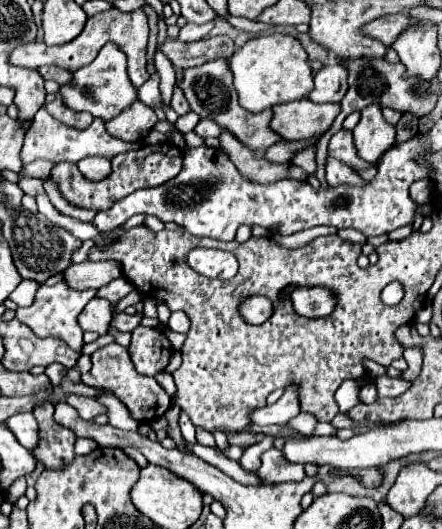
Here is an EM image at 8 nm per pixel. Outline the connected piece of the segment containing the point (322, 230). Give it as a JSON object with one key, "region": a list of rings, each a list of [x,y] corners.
{"region":[[[314,226],[314,228],[308,228],[304,232],[296,232],[296,234],[290,234],[290,236],[276,236],[276,240],[286,248],[298,248],[298,246],[308,244],[316,236],[336,234],[336,232],[338,232],[338,228],[334,228],[334,226]]]}

